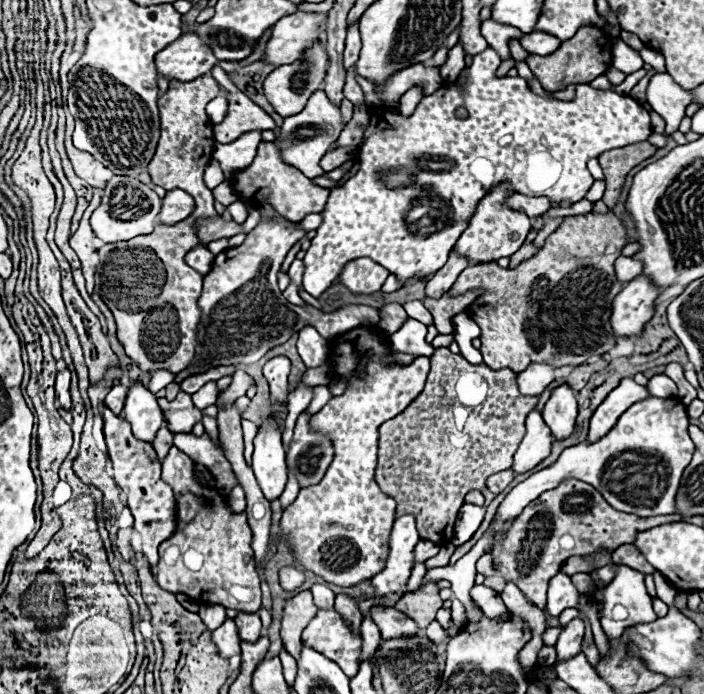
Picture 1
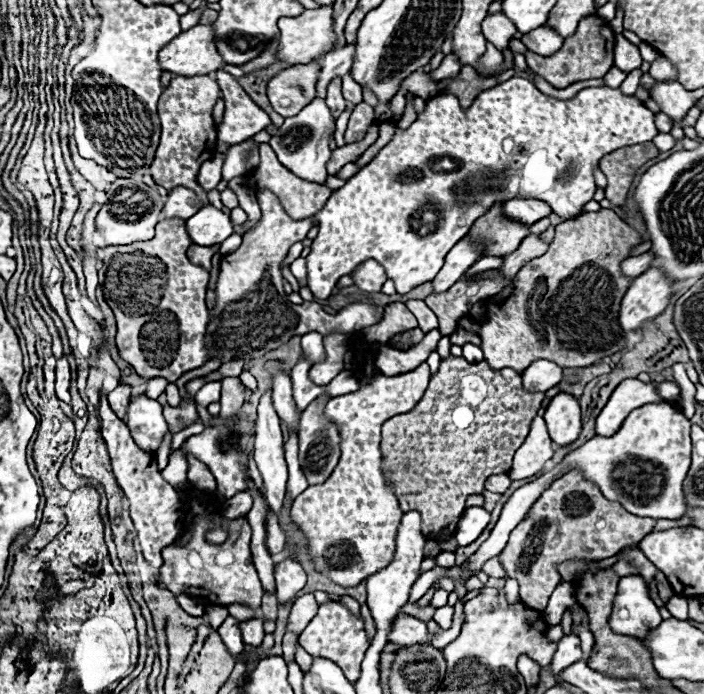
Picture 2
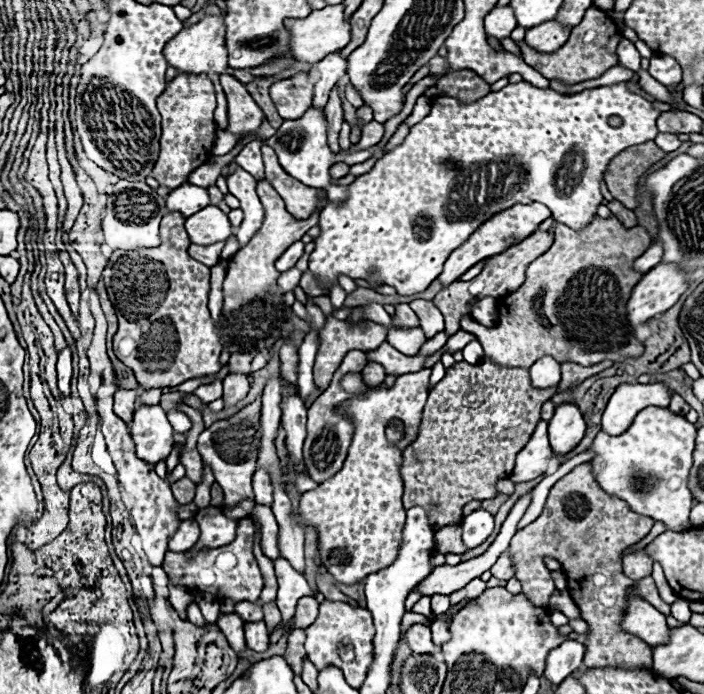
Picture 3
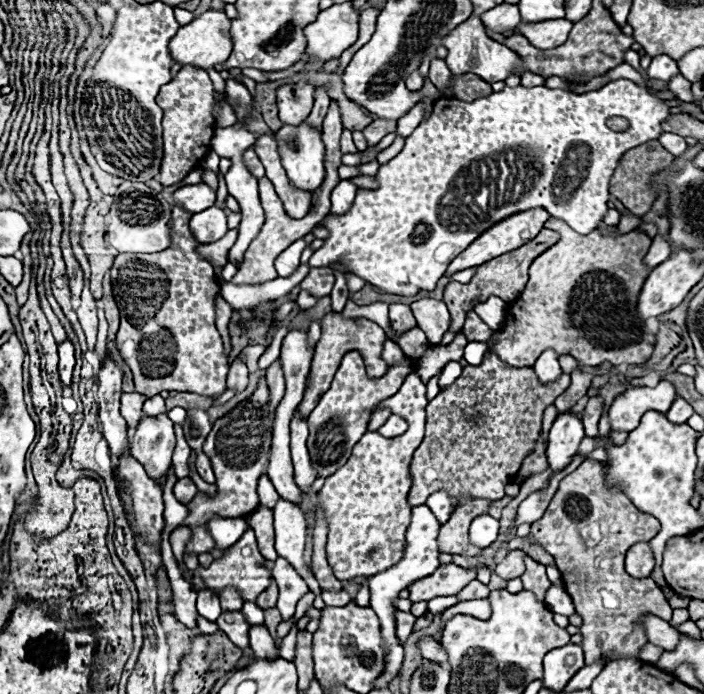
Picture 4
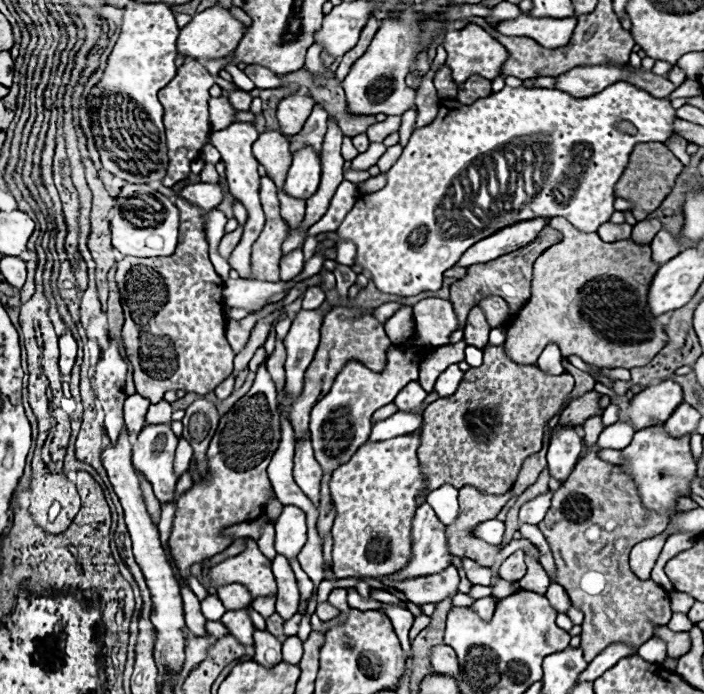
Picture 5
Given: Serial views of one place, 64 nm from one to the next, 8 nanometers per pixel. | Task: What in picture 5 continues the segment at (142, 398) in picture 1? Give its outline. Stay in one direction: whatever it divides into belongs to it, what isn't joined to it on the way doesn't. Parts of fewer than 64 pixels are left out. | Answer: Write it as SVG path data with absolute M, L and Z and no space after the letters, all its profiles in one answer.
M146 424L144 430L138 434L134 446L132 446L132 464L144 476L144 480L150 482L150 486L152 486L160 504L168 504L168 502L174 504L178 500L178 494L176 494L178 476L174 474L174 468L172 468L176 444L178 444L178 438L170 430L170 426L166 426L166 424L160 424L160 426Z

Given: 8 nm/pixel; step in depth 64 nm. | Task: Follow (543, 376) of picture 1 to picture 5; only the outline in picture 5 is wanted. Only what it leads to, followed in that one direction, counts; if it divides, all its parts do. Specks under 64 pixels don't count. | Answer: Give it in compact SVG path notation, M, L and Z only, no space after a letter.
M548 344L548 346L544 348L544 352L540 354L540 358L538 358L536 364L538 364L546 374L558 376L558 374L566 372L564 366L562 366L562 354L560 354L560 348L558 348L556 344Z

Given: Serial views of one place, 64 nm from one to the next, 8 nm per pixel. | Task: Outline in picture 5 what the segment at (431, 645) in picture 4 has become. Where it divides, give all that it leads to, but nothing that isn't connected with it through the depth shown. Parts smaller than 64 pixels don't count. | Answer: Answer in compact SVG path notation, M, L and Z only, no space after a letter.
M440 644L440 646L434 646L432 648L432 668L436 672L442 672L446 676L452 676L452 678L458 678L458 660L454 656L454 650L446 644Z

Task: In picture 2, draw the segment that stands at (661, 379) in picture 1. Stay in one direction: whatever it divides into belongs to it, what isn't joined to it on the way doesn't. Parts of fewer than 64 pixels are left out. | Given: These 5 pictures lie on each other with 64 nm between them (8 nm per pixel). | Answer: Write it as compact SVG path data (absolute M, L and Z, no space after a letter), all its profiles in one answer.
M659 382L658 384L658 392L664 400L669 400L674 396L680 395L680 388L673 382Z

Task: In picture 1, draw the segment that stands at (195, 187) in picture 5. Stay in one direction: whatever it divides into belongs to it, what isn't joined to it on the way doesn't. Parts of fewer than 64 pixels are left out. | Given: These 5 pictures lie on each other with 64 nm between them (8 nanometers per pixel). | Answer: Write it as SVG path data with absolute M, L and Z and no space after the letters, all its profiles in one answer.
M174 188L174 190L166 192L166 196L164 196L162 210L158 214L158 222L176 224L180 220L186 220L186 216L190 216L192 212L194 212L194 198L188 192Z

